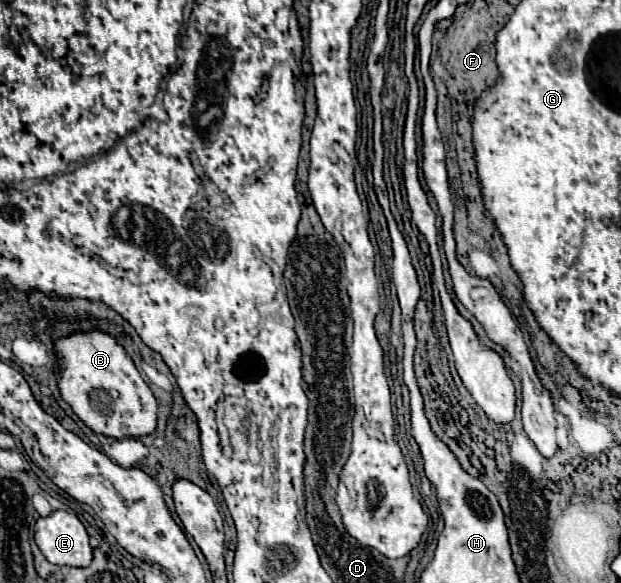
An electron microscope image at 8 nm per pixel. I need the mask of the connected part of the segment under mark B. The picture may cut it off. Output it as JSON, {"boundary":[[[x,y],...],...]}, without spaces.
{"boundary":[[[103,331],[75,333],[57,339],[55,353],[61,369],[61,397],[91,431],[115,439],[139,439],[155,431],[157,399],[113,335]]]}

